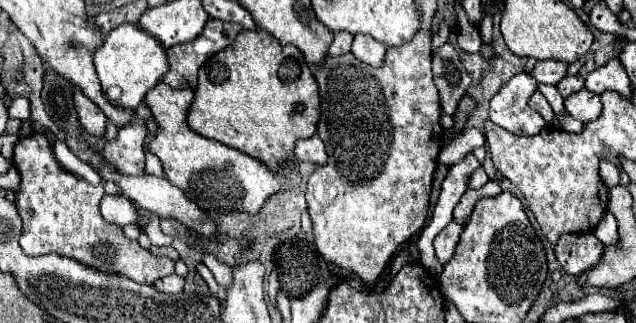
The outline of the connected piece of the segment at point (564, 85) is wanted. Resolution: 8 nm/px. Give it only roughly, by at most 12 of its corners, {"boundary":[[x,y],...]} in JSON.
{"boundary":[[579,75],[563,77],[557,89],[563,99],[583,87]]}

